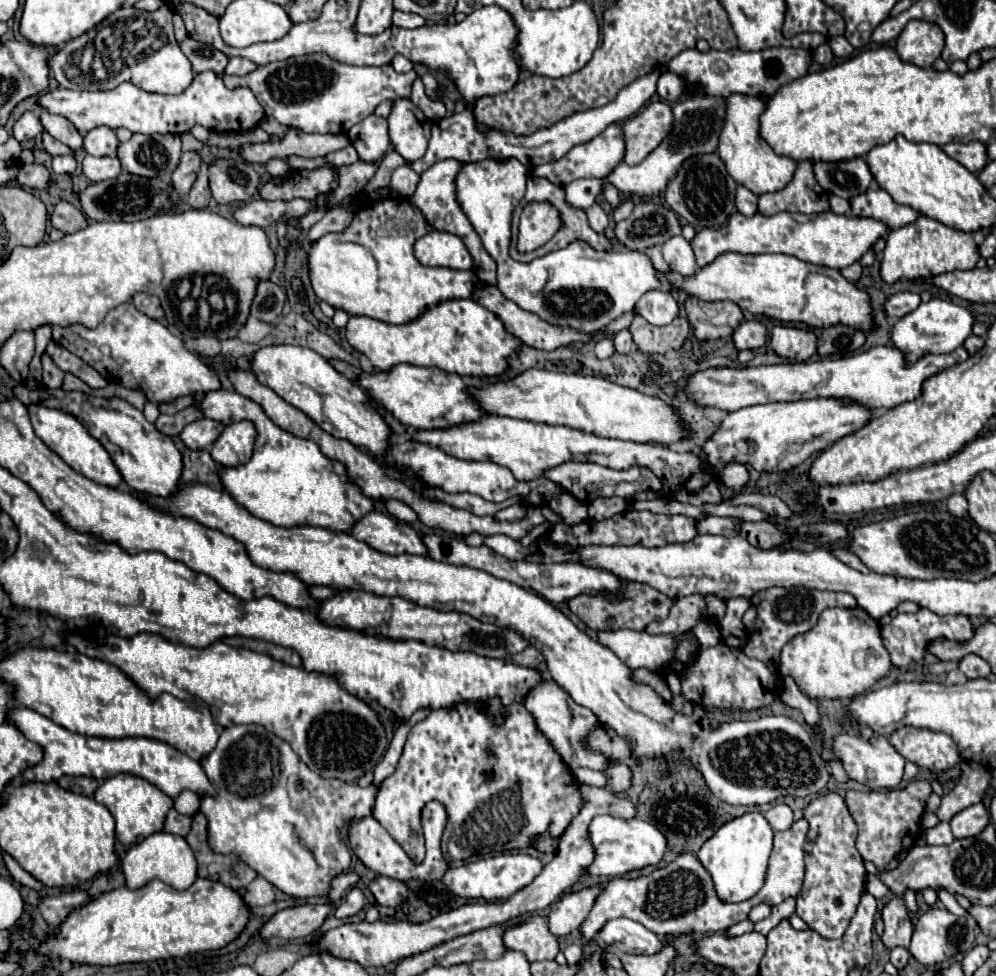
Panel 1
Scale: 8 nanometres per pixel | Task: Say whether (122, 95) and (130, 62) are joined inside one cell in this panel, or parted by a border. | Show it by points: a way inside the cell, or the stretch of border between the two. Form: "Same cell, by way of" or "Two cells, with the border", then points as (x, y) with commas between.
Two cells, with the border (68, 89), (76, 91), (107, 91), (115, 89), (120, 83), (132, 82), (136, 87), (152, 93), (179, 93)

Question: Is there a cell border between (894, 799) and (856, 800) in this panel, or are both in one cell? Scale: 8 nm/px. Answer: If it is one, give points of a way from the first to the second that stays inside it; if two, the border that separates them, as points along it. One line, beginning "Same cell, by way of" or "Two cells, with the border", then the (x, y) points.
Same cell, by way of (880, 811)

